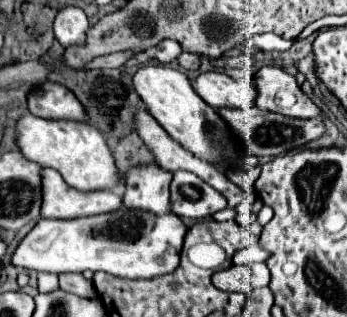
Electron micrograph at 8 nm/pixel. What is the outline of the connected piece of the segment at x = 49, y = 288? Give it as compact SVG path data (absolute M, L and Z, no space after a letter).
M39 274L37 276L39 292L55 292L57 290L57 276L53 274Z

